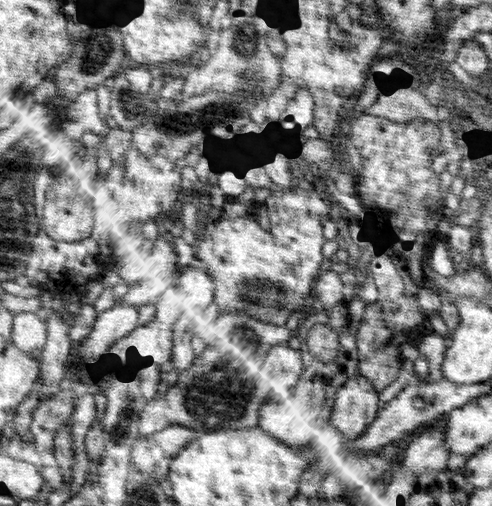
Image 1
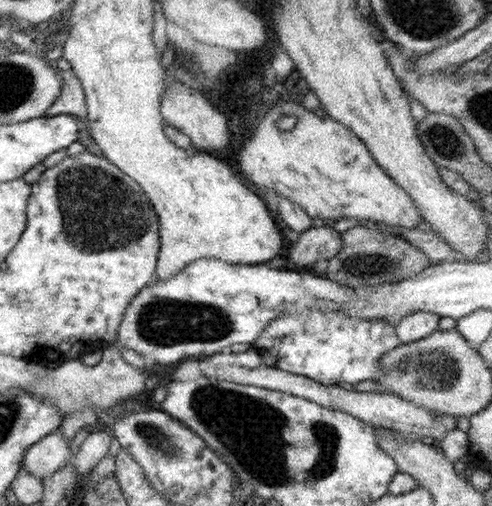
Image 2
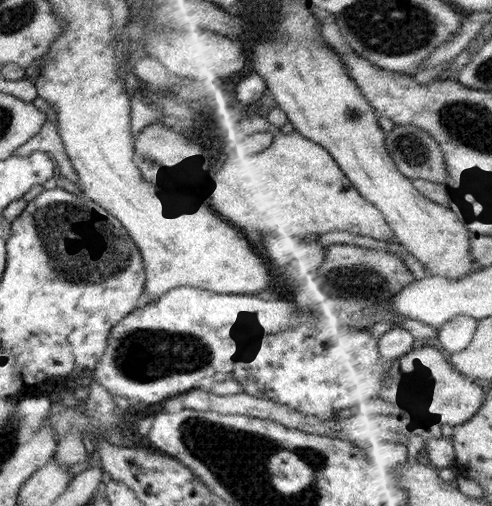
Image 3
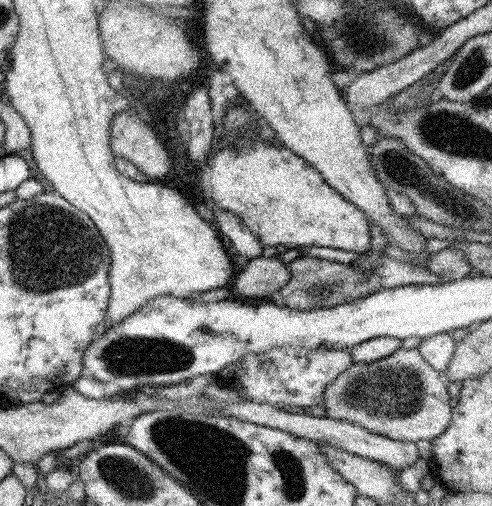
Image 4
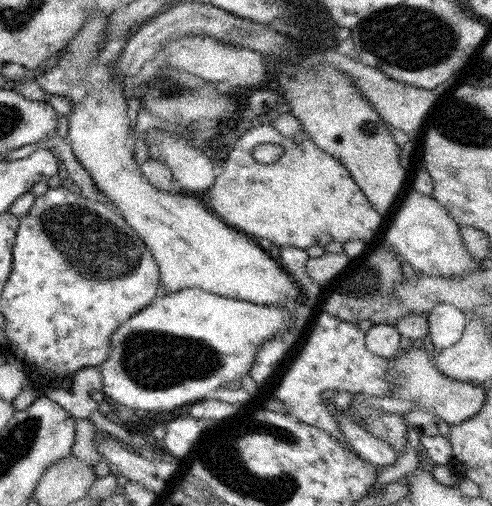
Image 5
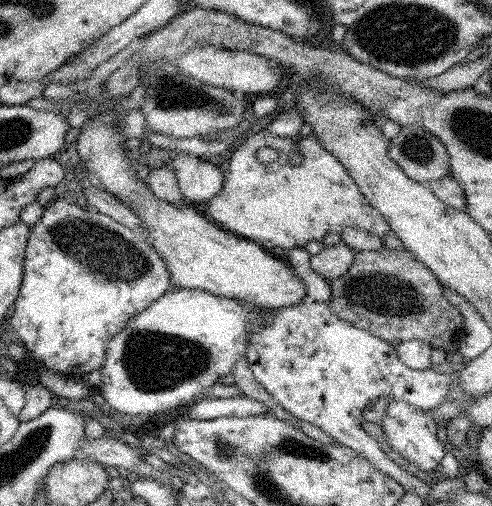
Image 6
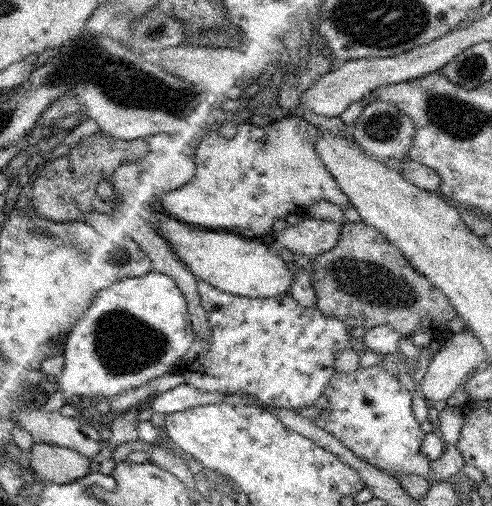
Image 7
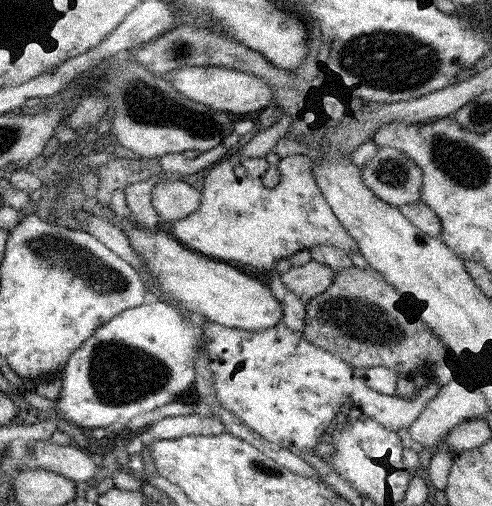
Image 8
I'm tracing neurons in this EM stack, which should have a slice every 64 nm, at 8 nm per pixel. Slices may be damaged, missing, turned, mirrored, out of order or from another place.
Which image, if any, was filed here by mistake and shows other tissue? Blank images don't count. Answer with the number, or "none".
1

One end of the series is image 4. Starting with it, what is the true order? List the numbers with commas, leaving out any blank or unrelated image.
4, 2, 3, 5, 6, 8, 7

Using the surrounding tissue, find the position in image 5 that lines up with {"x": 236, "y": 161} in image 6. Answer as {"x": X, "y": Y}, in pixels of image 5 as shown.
{"x": 231, "y": 156}

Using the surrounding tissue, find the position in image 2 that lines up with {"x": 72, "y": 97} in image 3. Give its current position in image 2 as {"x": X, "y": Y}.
{"x": 100, "y": 60}

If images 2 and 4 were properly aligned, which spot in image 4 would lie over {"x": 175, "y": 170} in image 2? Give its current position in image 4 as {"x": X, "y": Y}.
{"x": 127, "y": 203}

